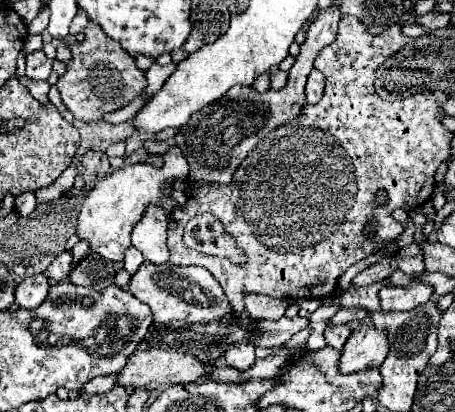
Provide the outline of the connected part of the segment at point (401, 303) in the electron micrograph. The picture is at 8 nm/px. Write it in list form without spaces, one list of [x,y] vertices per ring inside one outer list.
[[[414,282],[408,286],[392,286],[380,290],[382,312],[404,312],[412,310],[434,296],[434,288],[426,282]]]

